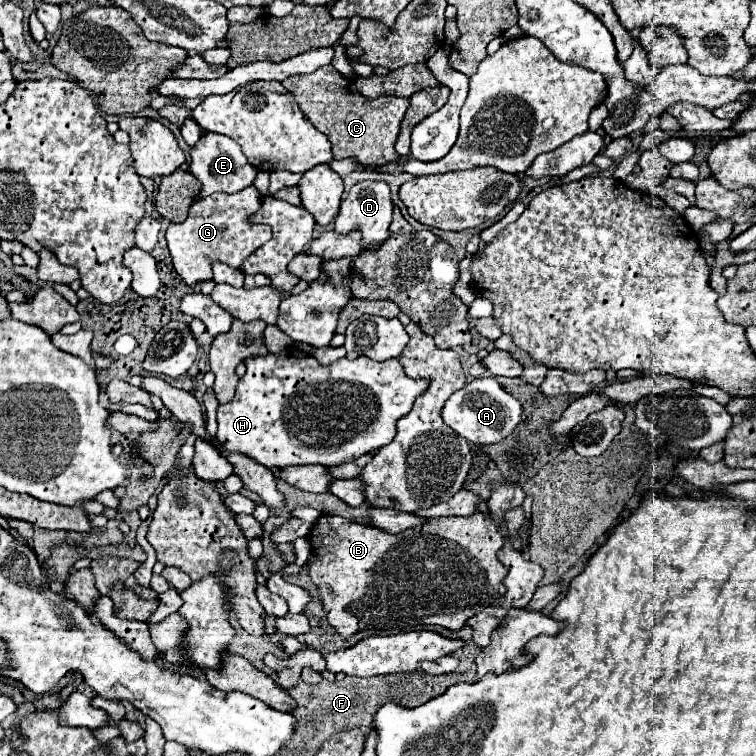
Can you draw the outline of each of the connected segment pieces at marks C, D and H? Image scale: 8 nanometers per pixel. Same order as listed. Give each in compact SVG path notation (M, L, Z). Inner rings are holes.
M328 66L318 68L312 74L302 76L290 76L282 82L286 90L290 90L304 112L304 116L332 142L332 152L336 160L344 160L354 156L360 164L366 166L382 166L388 162L398 160L398 152L394 150L400 122L404 112L408 110L410 100L398 98L398 96L378 96L378 98L366 98L356 90L344 88L338 84L342 76ZM326 78L336 78L336 84L326 84Z
M372 180L358 182L350 188L348 196L342 200L338 216L334 218L334 230L346 234L358 228L362 232L362 246L374 250L380 246L380 242L388 238L388 226L392 222L392 206L394 204L390 200L390 186L386 182L372 182Z
M290 346L286 348L286 354L246 358L244 364L246 374L240 378L234 398L228 404L218 406L216 440L224 452L244 454L258 464L264 464L268 470L302 464L332 468L346 460L356 460L362 454L376 452L394 440L396 420L406 416L412 410L414 400L430 386L430 380L426 378L408 378L400 358L374 362L368 356L360 356L356 360L342 358L330 366L322 366L314 356Z

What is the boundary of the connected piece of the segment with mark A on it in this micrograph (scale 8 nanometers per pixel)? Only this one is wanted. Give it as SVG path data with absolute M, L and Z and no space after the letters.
M478 378L468 382L464 388L454 392L442 408L444 424L474 444L496 444L498 440L506 438L520 422L520 414L522 404L494 378Z

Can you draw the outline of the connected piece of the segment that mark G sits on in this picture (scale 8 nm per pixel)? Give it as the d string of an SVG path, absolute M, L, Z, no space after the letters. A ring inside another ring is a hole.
M254 186L244 188L238 194L214 194L200 198L192 204L190 214L180 224L170 224L166 230L168 250L178 276L188 284L196 284L212 278L212 262L224 262L232 268L240 268L242 262L270 240L272 232L268 224L254 224L250 218L262 206L262 196Z

